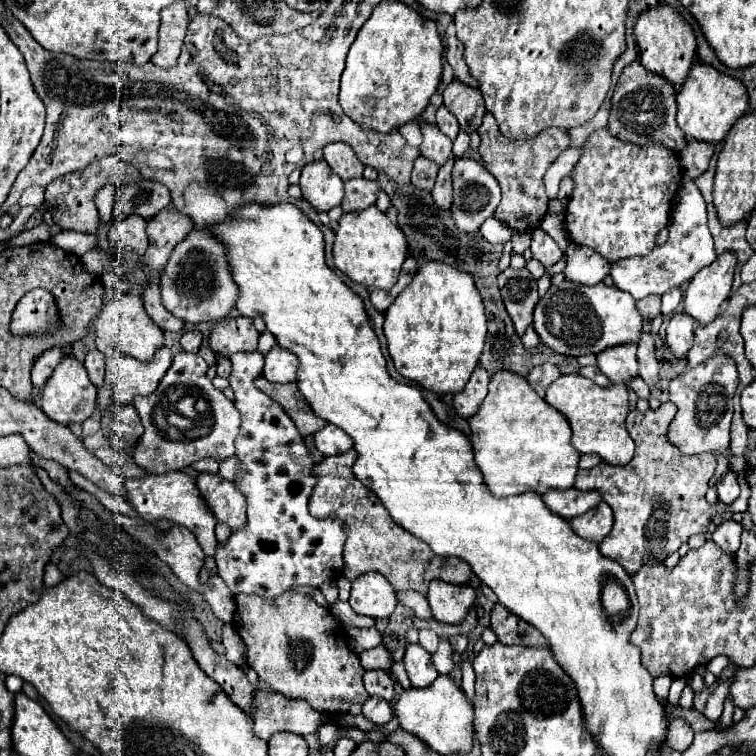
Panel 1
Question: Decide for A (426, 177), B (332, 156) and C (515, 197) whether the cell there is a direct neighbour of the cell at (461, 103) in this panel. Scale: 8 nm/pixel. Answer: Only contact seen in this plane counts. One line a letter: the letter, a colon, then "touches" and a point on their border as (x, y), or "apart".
A: apart
B: apart
C: touches (482, 120)

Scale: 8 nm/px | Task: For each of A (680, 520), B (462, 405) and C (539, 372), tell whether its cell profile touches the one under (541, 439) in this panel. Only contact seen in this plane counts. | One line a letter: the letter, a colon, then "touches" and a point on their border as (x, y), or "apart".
A: touches (574, 478)
B: touches (483, 400)
C: touches (533, 388)

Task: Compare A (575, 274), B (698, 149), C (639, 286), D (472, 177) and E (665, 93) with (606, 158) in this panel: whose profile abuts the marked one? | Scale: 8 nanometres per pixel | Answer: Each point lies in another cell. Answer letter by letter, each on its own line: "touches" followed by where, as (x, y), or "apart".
A: touches (593, 249)
B: touches (680, 164)
C: touches (674, 200)
D: apart
E: touches (640, 145)

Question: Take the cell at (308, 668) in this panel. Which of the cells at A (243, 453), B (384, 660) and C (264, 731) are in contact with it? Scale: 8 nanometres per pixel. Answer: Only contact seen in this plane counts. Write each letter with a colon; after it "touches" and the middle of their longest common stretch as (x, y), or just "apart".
A: touches (261, 596)
B: touches (361, 662)
C: touches (300, 699)

